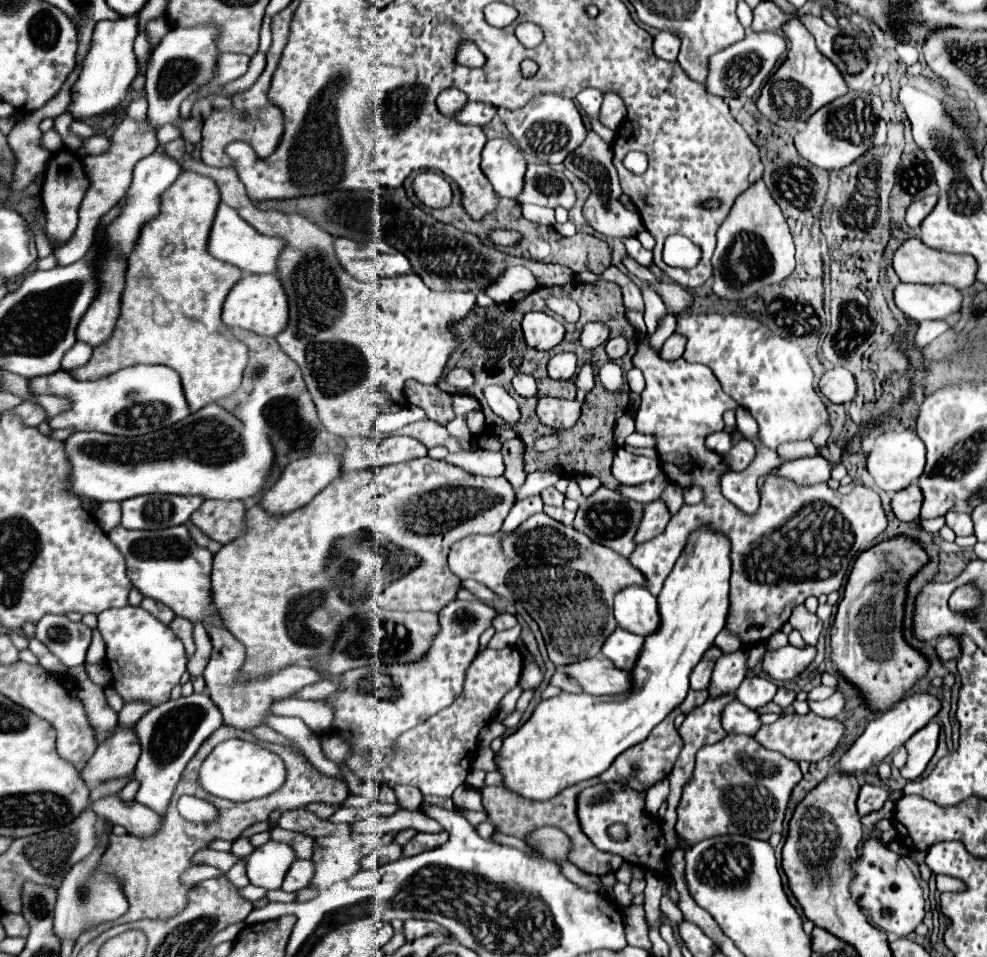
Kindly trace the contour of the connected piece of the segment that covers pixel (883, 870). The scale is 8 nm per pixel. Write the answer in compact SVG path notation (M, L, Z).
M868 838L860 848L860 858L856 860L854 880L850 884L852 898L870 916L870 922L890 934L908 936L924 918L924 896L918 880L910 872L904 856L890 852L878 838Z

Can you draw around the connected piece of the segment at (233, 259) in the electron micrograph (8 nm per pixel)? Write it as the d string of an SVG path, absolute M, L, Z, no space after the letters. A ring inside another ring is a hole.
M224 202L218 204L210 232L210 242L208 242L208 250L214 258L234 264L246 274L274 274L278 270L278 256L282 254L284 246L286 242L282 238L260 234L246 220L242 220L234 208L226 206Z

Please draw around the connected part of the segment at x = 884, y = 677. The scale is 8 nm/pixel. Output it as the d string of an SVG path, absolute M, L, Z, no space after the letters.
M898 536L862 552L850 572L844 598L830 630L832 662L838 672L864 694L872 712L884 712L894 702L902 700L928 670L924 654L908 646L900 632L906 584L926 562L928 556L920 546Z

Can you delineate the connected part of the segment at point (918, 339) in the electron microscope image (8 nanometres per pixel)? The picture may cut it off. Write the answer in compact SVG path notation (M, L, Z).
M939 320L922 321L919 323L919 327L915 335L915 343L918 347L924 348L946 330L947 324L944 322L939 323Z

